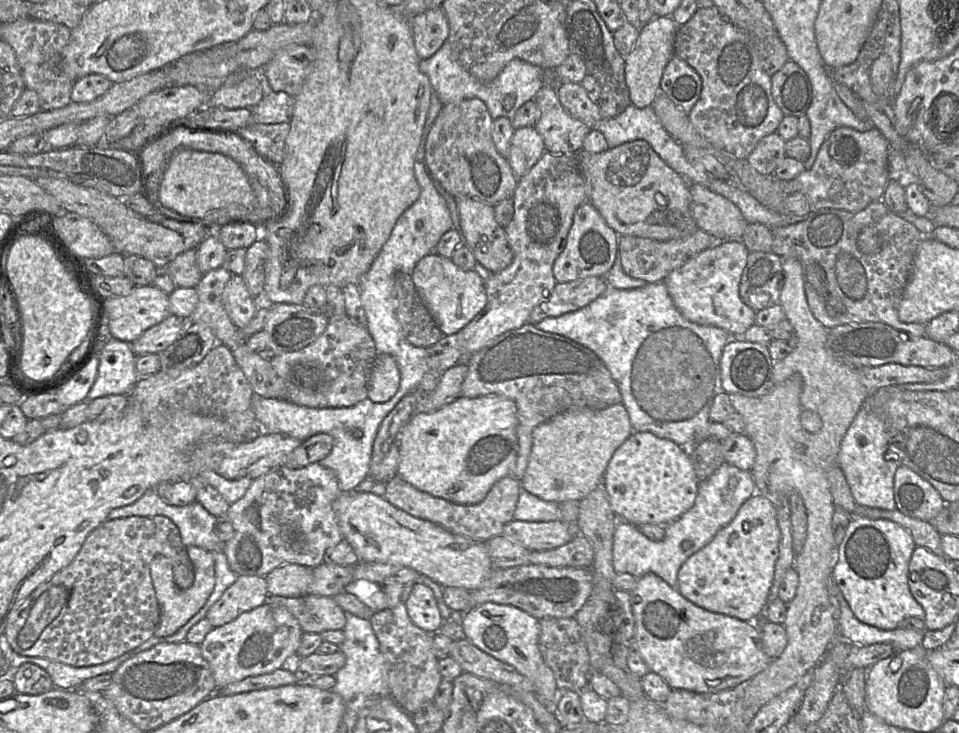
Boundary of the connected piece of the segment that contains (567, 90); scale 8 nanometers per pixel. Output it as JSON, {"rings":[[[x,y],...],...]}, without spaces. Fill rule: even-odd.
{"rings":[[[560,82],[557,95],[567,112],[591,129],[602,119],[598,104],[589,98],[581,83]]]}

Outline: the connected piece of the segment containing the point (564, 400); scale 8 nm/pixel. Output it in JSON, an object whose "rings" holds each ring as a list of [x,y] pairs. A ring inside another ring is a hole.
{"rings":[[[529,322],[494,338],[464,362],[466,362],[468,370],[461,385],[460,397],[475,398],[494,394],[507,397],[516,404],[518,450],[512,476],[519,481],[524,476],[528,466],[532,431],[536,426],[572,407],[604,409],[620,404],[622,401],[617,384],[606,366],[593,351],[559,334],[537,329]]]}

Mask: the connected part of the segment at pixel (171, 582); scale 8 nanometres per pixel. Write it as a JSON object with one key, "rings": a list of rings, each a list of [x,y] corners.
{"rings":[[[187,546],[186,551],[194,567],[194,582],[186,589],[175,583],[173,567],[167,557],[156,555],[150,563],[151,579],[160,607],[160,622],[154,632],[156,637],[170,636],[186,624],[203,607],[215,586],[213,553],[197,546]]]}

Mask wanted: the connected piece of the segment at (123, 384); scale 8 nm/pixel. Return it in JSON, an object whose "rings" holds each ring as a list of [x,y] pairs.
{"rings":[[[112,338],[99,351],[98,357],[97,377],[87,395],[86,401],[109,395],[128,395],[140,378],[135,370],[135,359],[137,356],[133,353],[131,345]]]}

